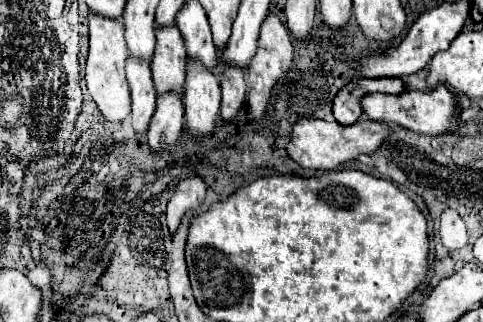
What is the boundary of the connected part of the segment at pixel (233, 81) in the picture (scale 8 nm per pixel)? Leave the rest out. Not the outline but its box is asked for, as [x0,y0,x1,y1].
[214,62,248,120]

